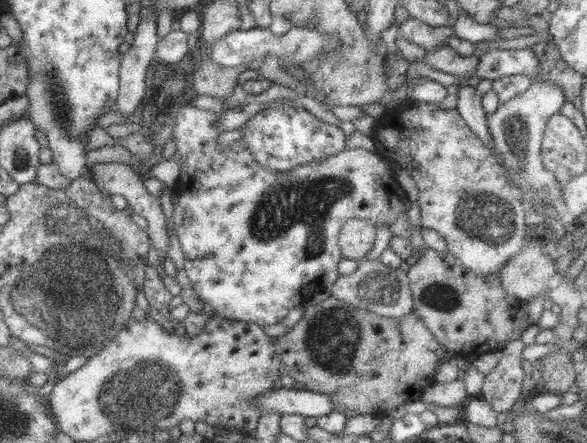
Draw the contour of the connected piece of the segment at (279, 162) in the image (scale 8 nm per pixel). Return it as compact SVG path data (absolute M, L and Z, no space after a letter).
M277 99L252 116L241 127L243 135L239 142L248 149L256 163L272 171L291 171L297 165L319 161L345 149L347 138L343 131L335 125L319 121L297 101Z

